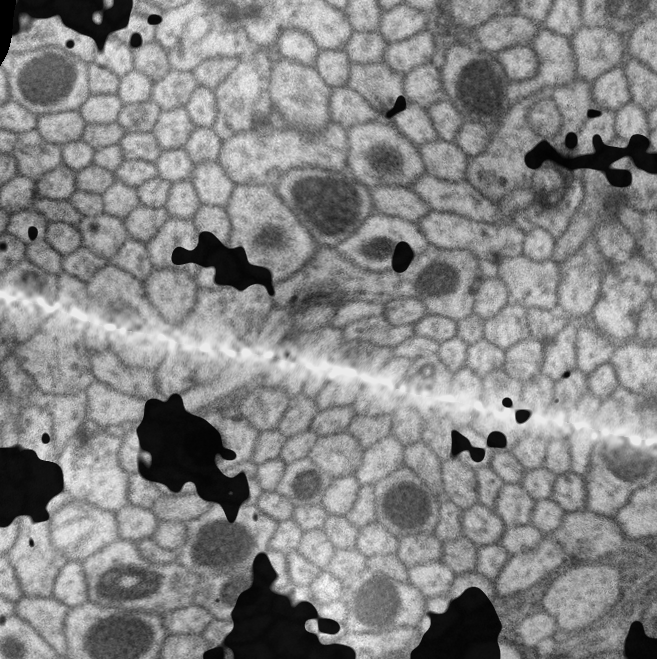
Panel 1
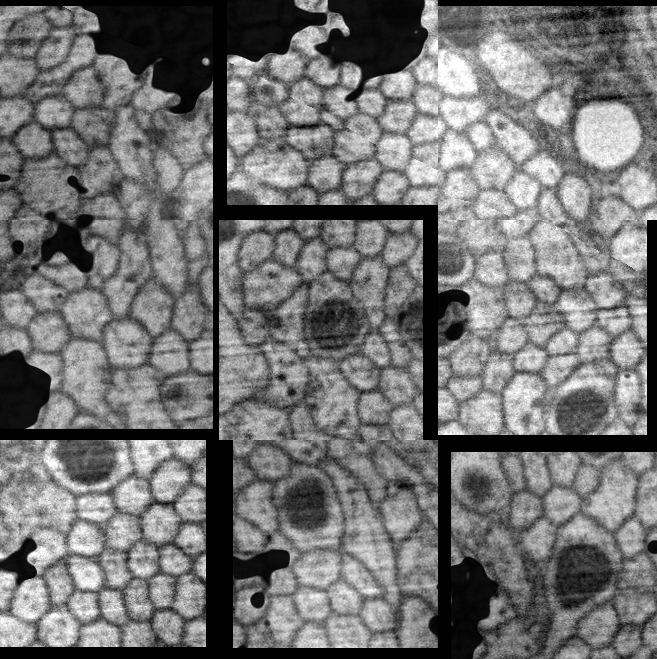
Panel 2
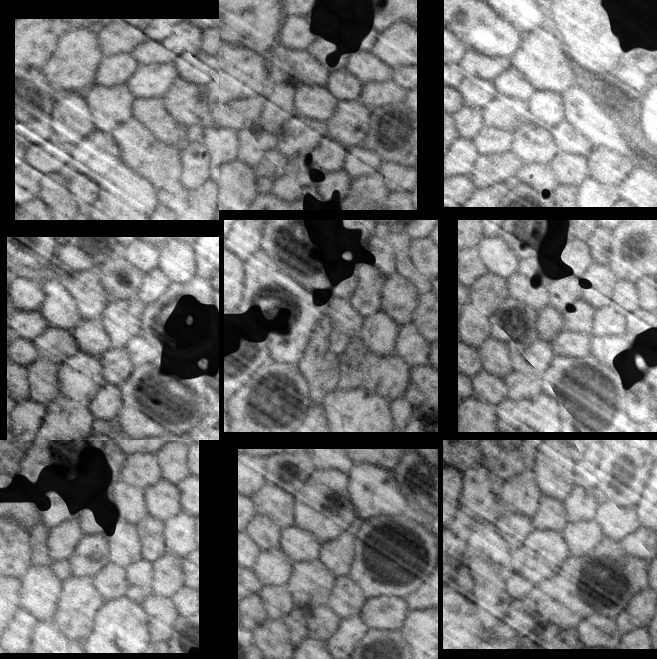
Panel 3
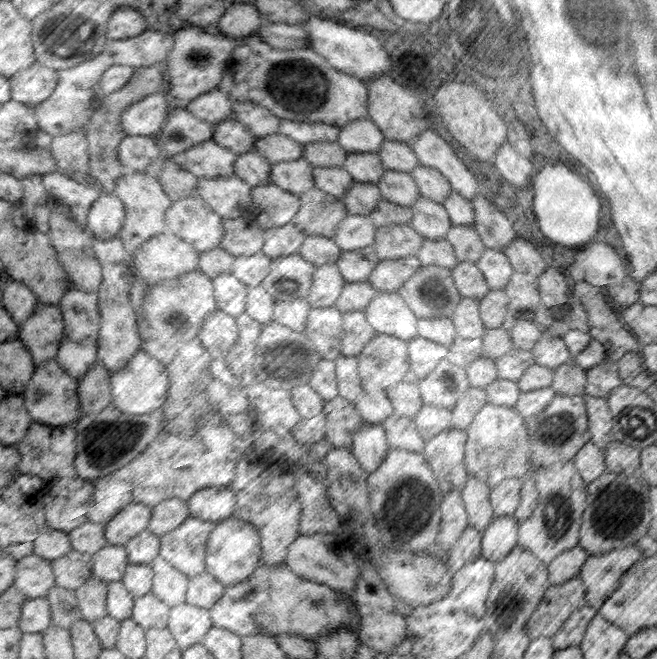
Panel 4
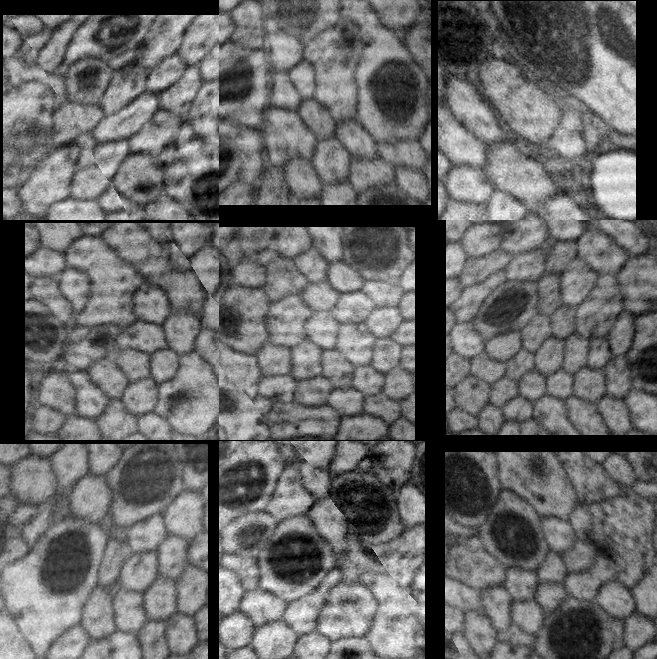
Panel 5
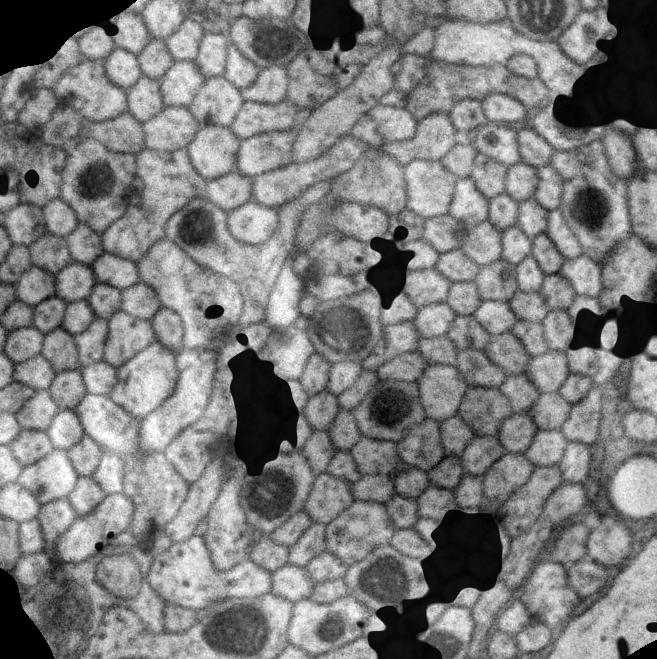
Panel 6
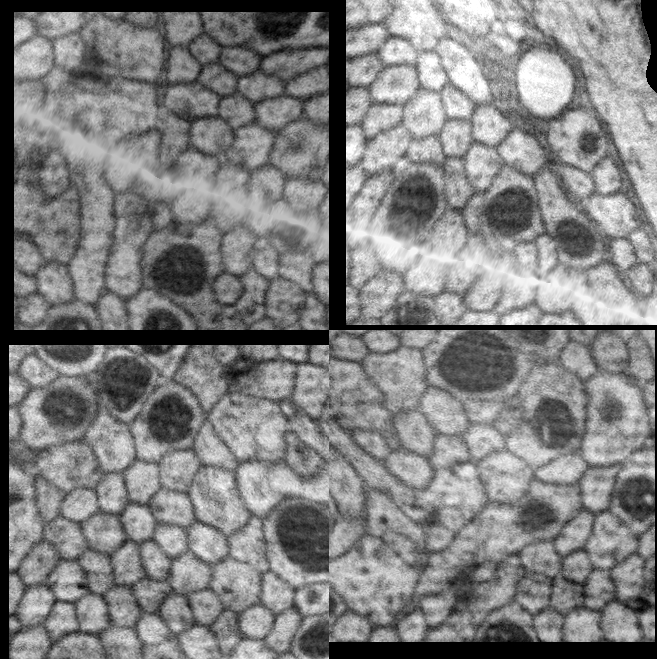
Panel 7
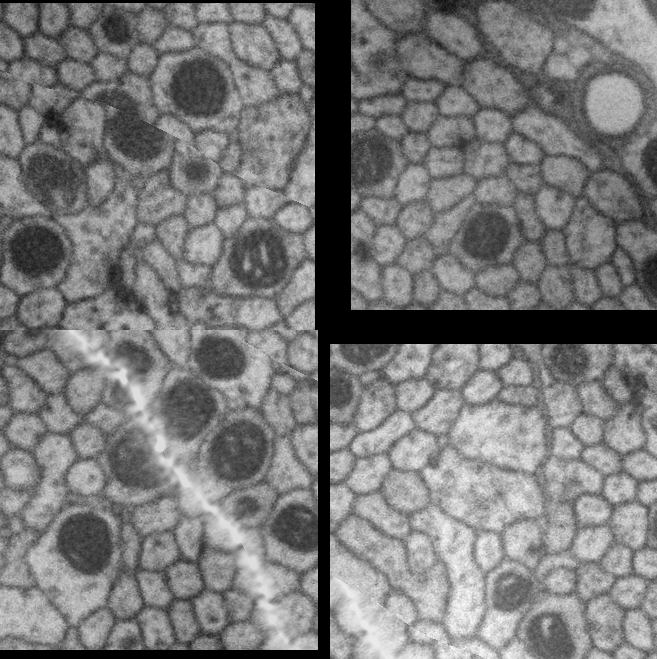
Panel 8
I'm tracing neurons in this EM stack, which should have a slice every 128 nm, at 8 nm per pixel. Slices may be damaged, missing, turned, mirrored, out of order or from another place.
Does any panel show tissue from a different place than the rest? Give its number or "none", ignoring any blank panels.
none

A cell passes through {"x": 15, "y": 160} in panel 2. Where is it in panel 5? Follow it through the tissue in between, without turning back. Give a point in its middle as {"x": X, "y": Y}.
{"x": 60, "y": 229}

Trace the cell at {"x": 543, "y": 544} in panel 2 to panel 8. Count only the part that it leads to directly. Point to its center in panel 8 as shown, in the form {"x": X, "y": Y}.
{"x": 205, "y": 245}

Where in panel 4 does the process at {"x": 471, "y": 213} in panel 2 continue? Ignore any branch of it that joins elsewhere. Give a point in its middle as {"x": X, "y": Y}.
{"x": 390, "y": 275}

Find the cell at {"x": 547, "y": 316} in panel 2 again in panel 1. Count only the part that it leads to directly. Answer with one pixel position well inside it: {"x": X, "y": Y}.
{"x": 314, "y": 547}

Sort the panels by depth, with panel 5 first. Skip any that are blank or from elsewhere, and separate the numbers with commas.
5, 8, 3, 7, 1, 4, 6, 2

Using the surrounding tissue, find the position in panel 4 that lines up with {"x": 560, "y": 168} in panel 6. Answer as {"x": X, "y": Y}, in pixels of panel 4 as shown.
{"x": 242, "y": 91}

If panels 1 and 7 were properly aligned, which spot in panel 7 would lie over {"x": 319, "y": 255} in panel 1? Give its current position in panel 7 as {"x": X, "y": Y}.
{"x": 175, "y": 379}

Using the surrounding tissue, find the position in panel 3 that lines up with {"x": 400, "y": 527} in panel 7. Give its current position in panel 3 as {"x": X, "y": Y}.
{"x": 479, "y": 574}

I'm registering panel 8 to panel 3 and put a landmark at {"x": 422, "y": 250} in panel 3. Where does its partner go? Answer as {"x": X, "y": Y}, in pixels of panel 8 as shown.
{"x": 392, "y": 275}

